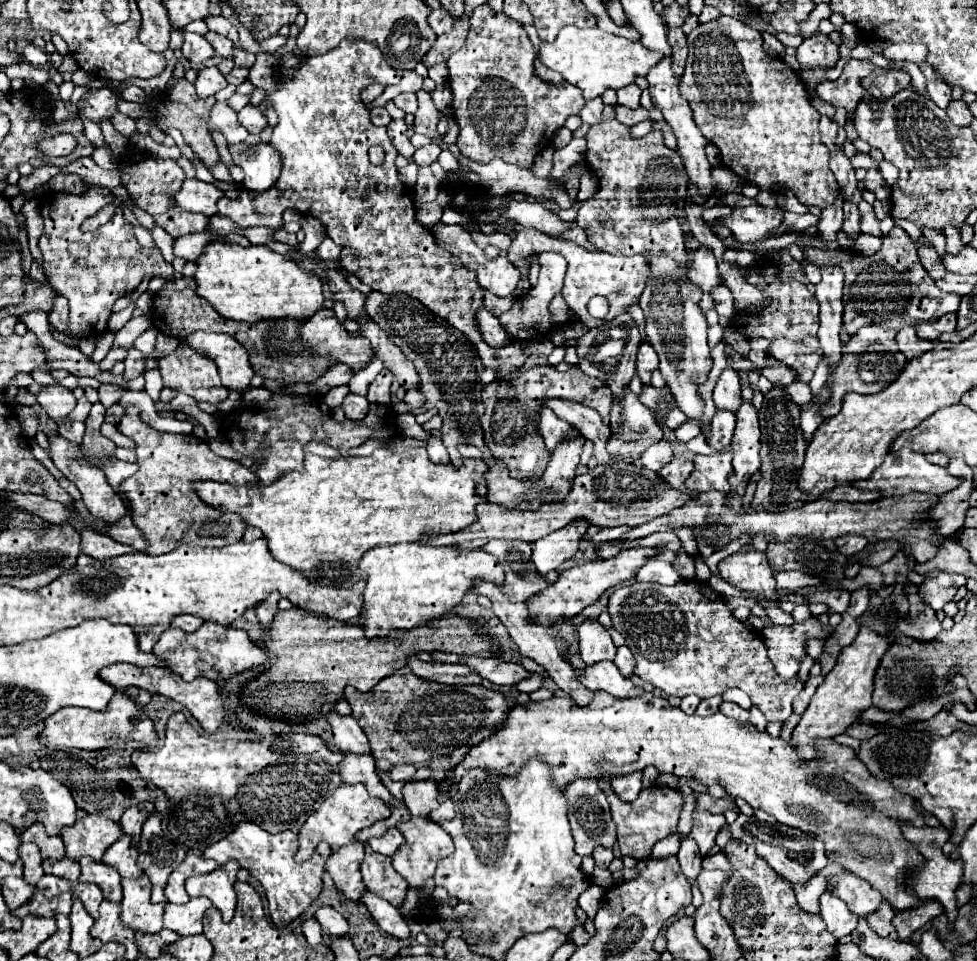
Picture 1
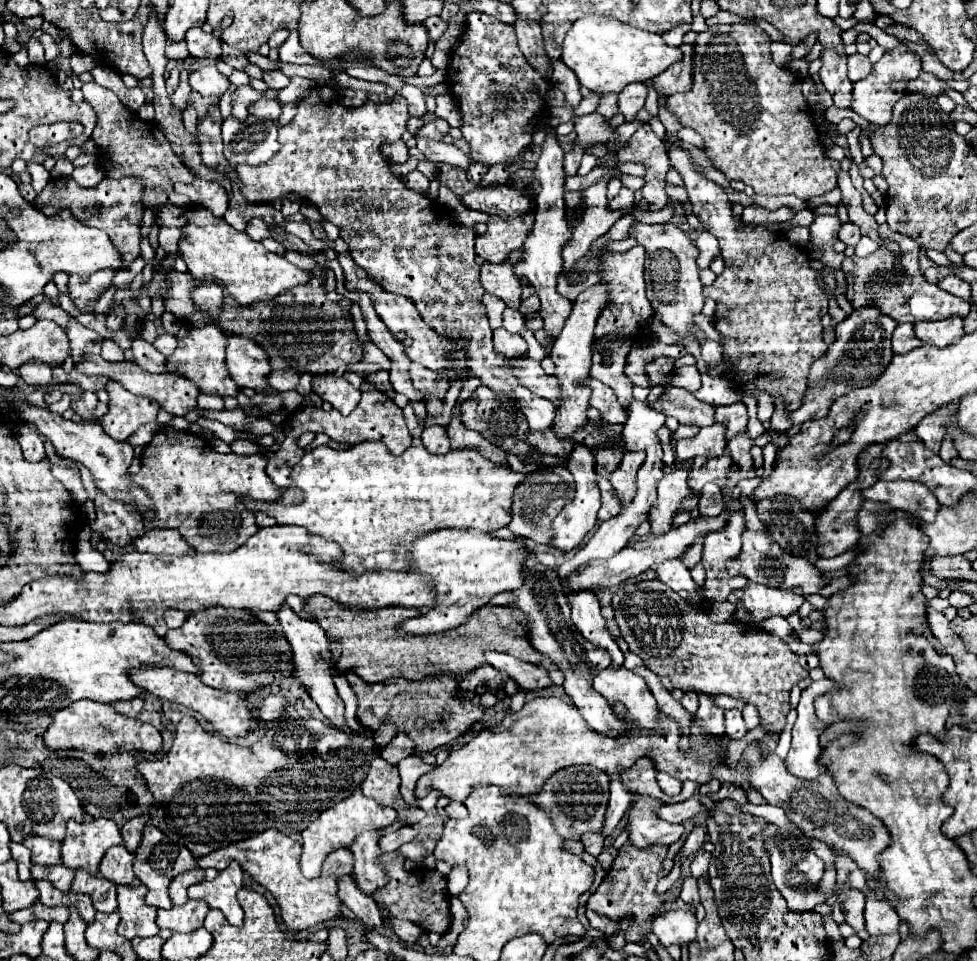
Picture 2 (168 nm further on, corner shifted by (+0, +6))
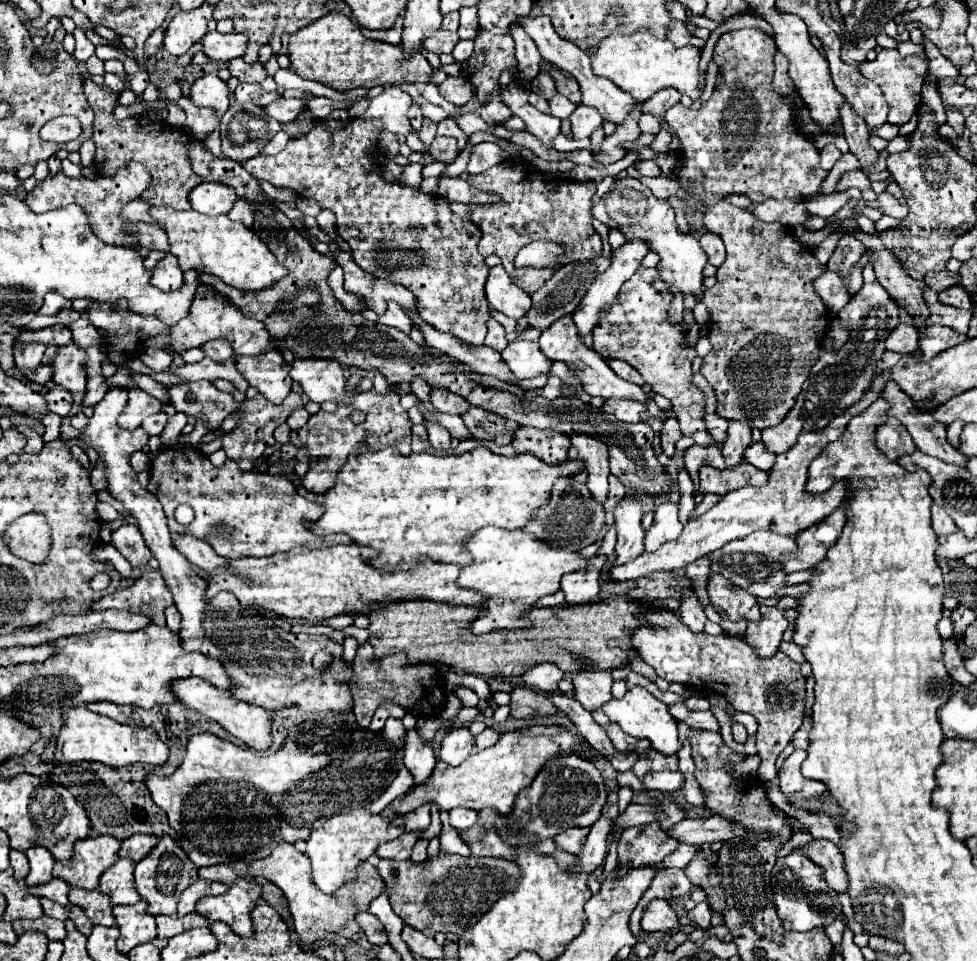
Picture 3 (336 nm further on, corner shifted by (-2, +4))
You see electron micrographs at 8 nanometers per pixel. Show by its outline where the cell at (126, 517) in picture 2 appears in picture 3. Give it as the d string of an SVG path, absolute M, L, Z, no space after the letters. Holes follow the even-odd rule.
M126 524L122 528L118 528L112 534L112 546L134 566L146 566L148 560L152 558L152 552L148 550L148 546L144 544L144 538L140 534L140 530L132 524Z

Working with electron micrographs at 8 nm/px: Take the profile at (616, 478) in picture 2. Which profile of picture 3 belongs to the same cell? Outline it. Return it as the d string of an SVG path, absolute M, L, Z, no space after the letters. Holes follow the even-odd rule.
M626 496L616 506L616 564L630 562L644 552L644 528L640 524L644 512L638 496Z

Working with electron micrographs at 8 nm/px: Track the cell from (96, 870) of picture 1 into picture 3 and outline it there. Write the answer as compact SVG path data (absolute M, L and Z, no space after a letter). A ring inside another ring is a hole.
M72 888L70 890L70 904L82 908L86 912L86 916L92 920L92 924L100 924L100 926L114 926L114 918L112 918L112 906L108 902L108 898L104 898L104 894L100 894L100 890L80 890L80 888Z

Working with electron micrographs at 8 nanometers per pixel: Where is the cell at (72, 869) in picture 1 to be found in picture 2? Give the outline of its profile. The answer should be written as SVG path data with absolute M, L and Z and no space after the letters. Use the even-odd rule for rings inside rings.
M34 864L32 866L32 878L34 880L50 880L58 890L68 892L74 880L74 870L66 868L64 864L54 864L54 866L42 866Z

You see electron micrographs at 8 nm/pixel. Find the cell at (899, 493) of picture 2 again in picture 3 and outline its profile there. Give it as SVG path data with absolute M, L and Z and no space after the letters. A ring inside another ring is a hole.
M932 506L932 524L936 526L936 534L942 536L942 534L952 534L956 532L956 524L952 522L952 518L940 508L940 506Z

